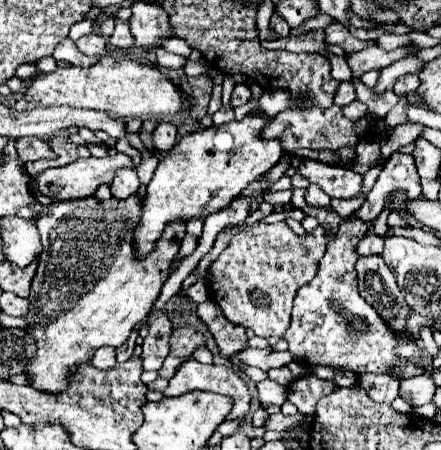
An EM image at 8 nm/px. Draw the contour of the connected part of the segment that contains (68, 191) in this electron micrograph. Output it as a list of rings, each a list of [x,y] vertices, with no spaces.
[[[115,153],[109,157],[87,157],[87,159],[77,159],[69,165],[55,167],[55,169],[45,169],[31,181],[31,189],[45,195],[45,197],[57,197],[57,199],[73,199],[73,197],[89,197],[95,195],[97,187],[101,183],[111,183],[113,181],[113,169],[119,169],[121,165],[133,165],[131,159],[123,153]]]

